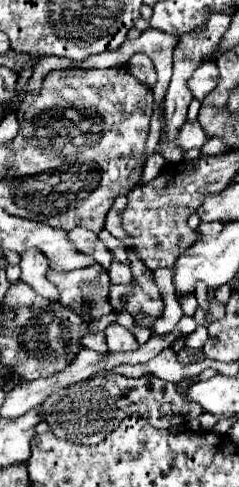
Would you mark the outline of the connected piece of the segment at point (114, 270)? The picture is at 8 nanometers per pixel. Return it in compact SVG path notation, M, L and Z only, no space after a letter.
M112 259L108 275L112 277L112 283L128 283L130 277L132 277L130 275L130 267L126 263L120 263L118 259Z

